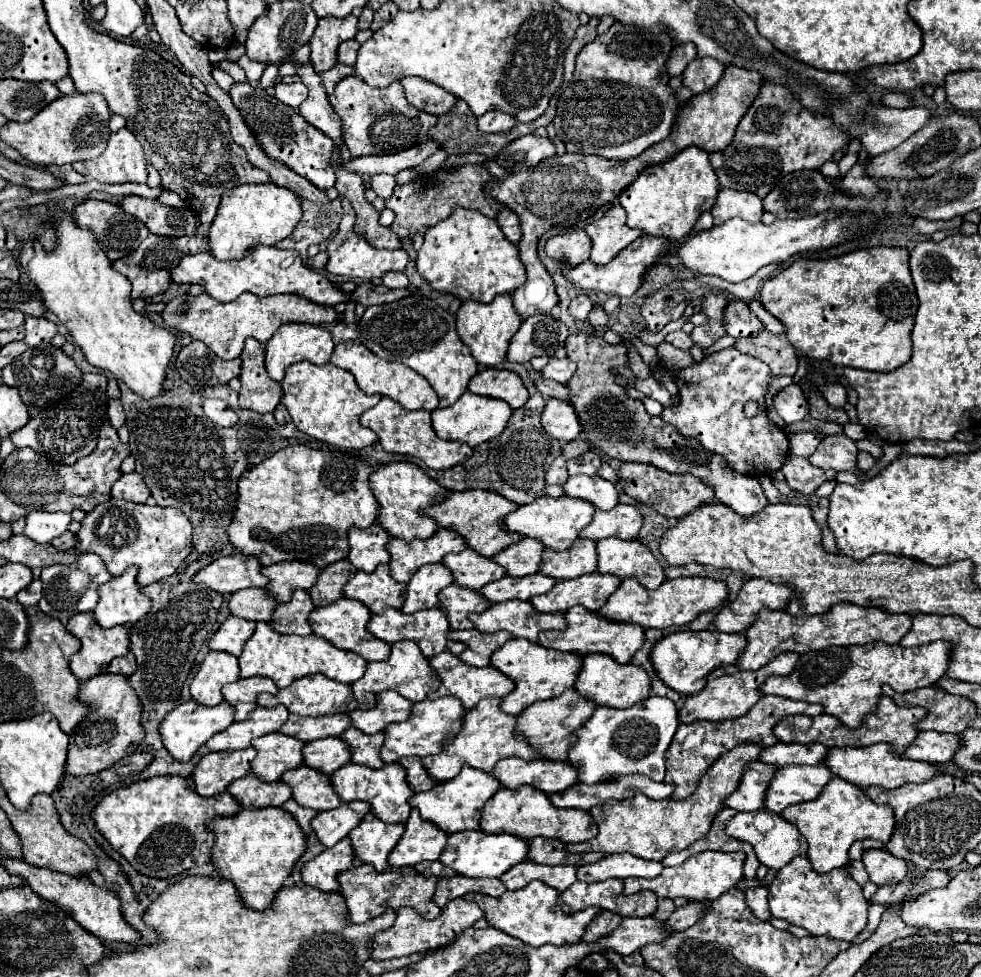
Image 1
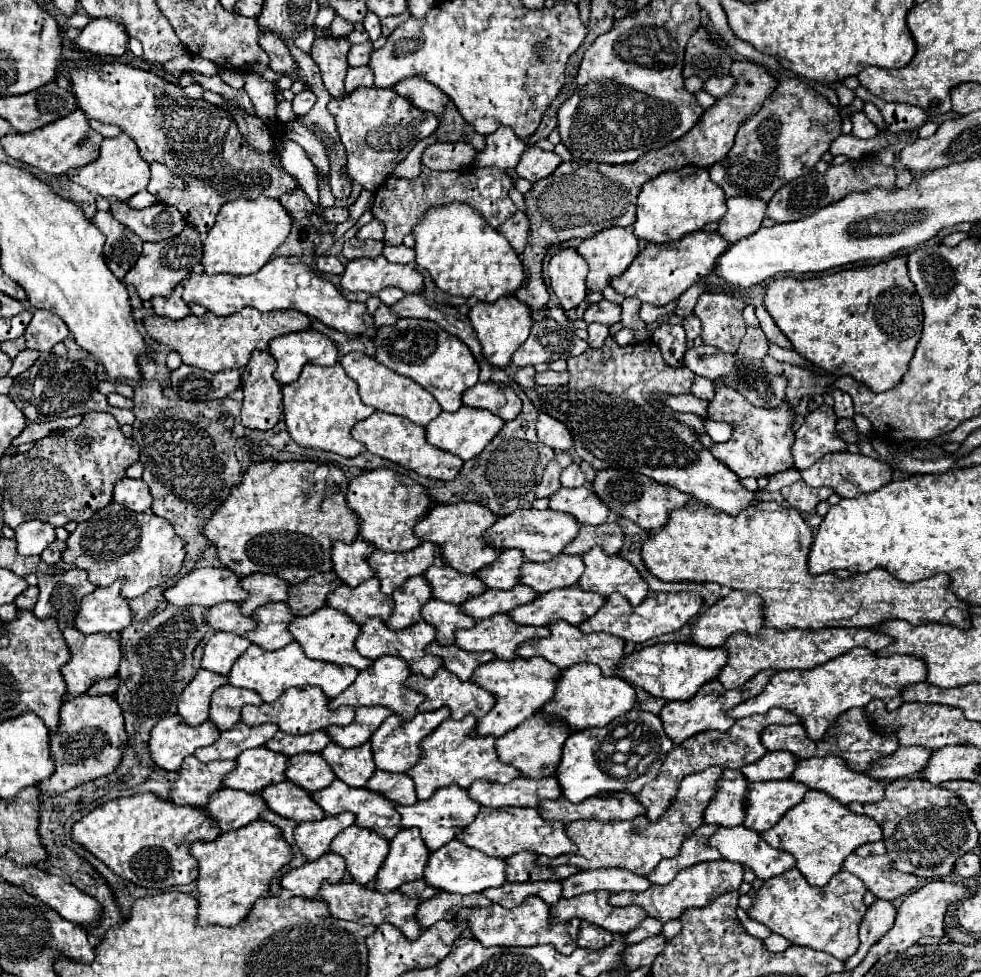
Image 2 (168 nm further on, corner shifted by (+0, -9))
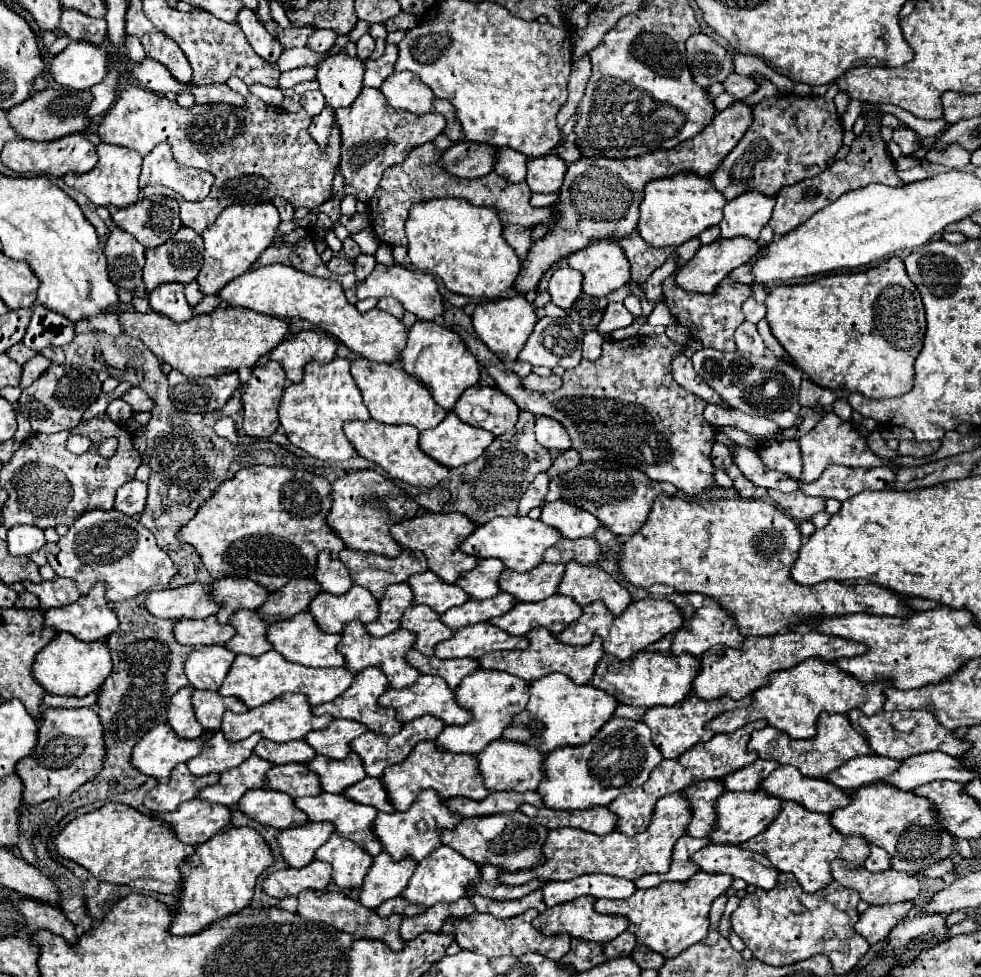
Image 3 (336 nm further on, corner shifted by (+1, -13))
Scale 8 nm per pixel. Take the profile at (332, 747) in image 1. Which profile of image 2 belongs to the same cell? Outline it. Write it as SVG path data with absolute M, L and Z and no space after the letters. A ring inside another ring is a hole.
M299 753L291 757L285 777L287 781L307 789L309 793L331 785L331 781L335 779L331 767L323 761L319 753Z

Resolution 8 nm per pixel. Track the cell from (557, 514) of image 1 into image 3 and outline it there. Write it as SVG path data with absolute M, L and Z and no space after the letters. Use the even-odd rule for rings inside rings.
M528 515L520 517L496 517L494 521L488 521L486 525L480 525L466 541L464 545L460 545L460 549L468 555L486 559L486 557L498 557L504 561L504 565L512 571L530 571L536 565L542 563L544 551L554 547L558 541L562 539L562 533L558 533L558 529L548 527L546 523L542 523L540 519L530 519Z

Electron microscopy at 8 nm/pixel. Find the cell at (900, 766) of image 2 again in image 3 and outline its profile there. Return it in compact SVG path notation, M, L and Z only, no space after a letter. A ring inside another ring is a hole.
M866 755L866 757L854 757L838 769L838 773L830 773L830 779L834 785L838 785L844 791L856 791L864 785L884 781L888 775L896 773L900 769L902 761L880 757L880 755Z

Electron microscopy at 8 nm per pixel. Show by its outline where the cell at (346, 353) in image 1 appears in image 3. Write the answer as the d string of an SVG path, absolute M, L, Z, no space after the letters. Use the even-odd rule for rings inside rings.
M358 357L352 361L352 377L364 397L364 405L368 407L372 419L380 423L412 425L420 431L426 431L436 427L446 417L446 411L434 403L430 391L418 379L406 375L400 365L374 363L370 359Z

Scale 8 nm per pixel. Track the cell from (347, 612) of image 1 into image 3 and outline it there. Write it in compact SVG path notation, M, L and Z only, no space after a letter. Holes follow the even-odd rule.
M304 611L304 613L298 613L296 617L292 619L286 619L286 621L278 621L278 623L272 623L268 627L268 641L274 645L274 649L278 653L282 653L288 661L296 661L300 665L306 665L306 667L344 667L346 661L344 657L336 651L336 645L342 641L340 633L324 633L314 617L310 617L312 613Z

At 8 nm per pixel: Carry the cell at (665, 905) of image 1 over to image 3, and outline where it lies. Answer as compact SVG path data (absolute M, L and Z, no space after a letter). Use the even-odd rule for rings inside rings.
M624 931L622 935L618 935L616 939L612 939L612 941L606 943L604 947L606 947L608 959L622 957L622 955L630 955L630 953L634 951L634 947L636 947L636 937L634 937L634 933Z

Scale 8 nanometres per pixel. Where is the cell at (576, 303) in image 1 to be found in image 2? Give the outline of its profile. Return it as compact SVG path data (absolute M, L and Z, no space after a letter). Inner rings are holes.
M603 299L603 301L599 301L597 305L591 305L591 307L585 311L585 321L587 321L587 323L613 325L613 323L621 321L621 305Z

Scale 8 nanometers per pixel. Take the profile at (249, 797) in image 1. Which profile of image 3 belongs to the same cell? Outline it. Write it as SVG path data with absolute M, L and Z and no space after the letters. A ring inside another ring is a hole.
M198 797L194 801L186 801L186 805L180 805L174 813L158 813L156 817L166 825L172 825L178 839L190 845L200 845L212 839L232 821L228 807Z

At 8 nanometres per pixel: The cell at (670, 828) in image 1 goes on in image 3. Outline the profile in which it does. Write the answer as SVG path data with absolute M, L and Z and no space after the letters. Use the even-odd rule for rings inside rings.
M678 791L674 795L666 795L658 801L650 827L634 837L618 833L618 829L614 829L612 833L602 835L602 837L598 837L594 833L586 833L582 829L572 829L572 827L554 829L546 837L546 845L542 849L546 861L536 869L504 873L502 883L522 885L536 877L548 879L548 881L568 881L568 879L574 879L574 877L580 877L586 873L606 873L606 875L624 877L624 879L634 881L648 873L666 873L670 869L670 861L672 861L672 847L686 833L686 827L690 821L692 821L690 801L686 801L684 793Z

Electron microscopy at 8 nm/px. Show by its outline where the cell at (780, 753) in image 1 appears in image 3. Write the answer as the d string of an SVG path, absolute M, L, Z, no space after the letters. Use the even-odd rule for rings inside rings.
M756 759L752 765L740 769L738 773L726 775L724 785L728 791L756 791L760 787L760 783L778 767L780 767L778 761Z

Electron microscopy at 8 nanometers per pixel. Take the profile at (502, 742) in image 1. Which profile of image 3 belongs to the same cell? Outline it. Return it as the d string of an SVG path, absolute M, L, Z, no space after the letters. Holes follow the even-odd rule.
M420 741L412 753L396 765L390 765L382 777L386 791L390 793L390 801L394 801L396 811L410 809L410 805L416 801L416 797L424 789L436 789L444 799L450 797L470 797L476 801L482 801L488 797L492 791L484 785L482 773L478 771L478 757L468 755L468 753L450 753L450 751L440 751L436 741Z

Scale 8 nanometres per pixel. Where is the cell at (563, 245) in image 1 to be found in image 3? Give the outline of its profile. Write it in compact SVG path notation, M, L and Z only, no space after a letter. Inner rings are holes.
M568 265L556 269L550 277L550 287L548 287L552 303L562 309L570 309L572 303L582 293L582 277L584 275L580 271L572 269Z

